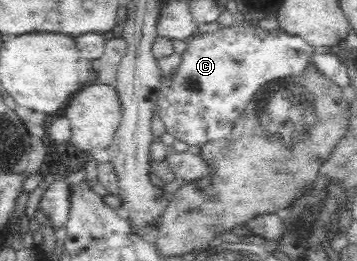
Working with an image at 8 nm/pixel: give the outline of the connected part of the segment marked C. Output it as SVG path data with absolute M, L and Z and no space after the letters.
M239 18L233 27L220 27L215 33L195 34L183 52L183 61L177 72L163 78L159 89L156 112L165 124L166 132L183 141L188 146L202 147L234 132L234 125L241 120L243 111L253 104L254 97L272 80L303 74L303 69L311 62L316 53L311 45L299 37L288 36L283 29L270 32L258 26L246 27L243 18Z

